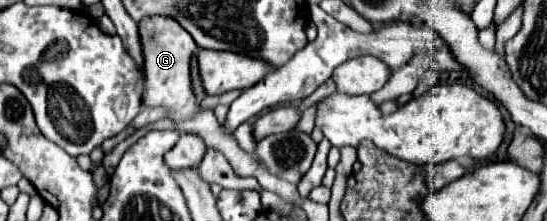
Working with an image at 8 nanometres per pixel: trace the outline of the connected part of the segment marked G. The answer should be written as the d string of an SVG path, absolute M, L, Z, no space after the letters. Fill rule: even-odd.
M164 16L142 18L138 22L138 30L140 30L140 46L142 46L142 56L144 56L144 62L142 62L142 70L144 70L142 106L144 108L164 106L168 110L168 118L178 126L178 132L200 136L208 148L218 150L226 156L226 160L232 164L236 174L254 176L266 190L282 194L284 198L288 198L292 202L294 202L294 198L300 200L300 194L294 184L272 176L268 170L260 170L260 166L252 166L252 160L240 150L236 140L224 138L224 134L220 134L220 124L218 124L214 112L204 110L200 106L200 102L196 100L196 94L192 90L192 80L190 80L190 60L196 50L196 42L192 40L192 36L180 24L176 24L172 18L164 18Z

